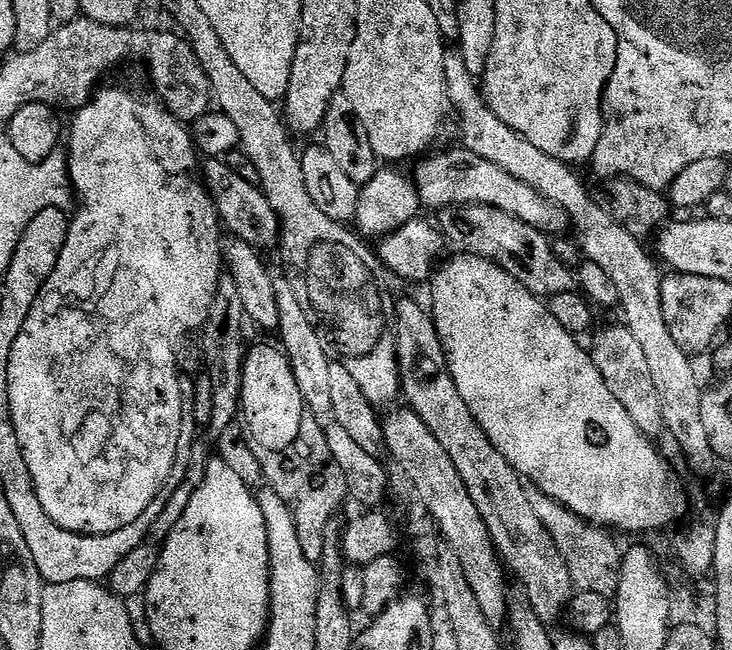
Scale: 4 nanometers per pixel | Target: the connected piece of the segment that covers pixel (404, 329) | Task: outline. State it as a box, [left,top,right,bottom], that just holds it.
[396,300,574,626]

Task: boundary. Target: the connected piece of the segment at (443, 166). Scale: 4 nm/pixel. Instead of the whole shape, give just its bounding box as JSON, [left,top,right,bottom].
[414,146,569,234]

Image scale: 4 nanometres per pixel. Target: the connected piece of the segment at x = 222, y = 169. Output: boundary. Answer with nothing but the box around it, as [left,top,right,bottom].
[202,158,282,250]

